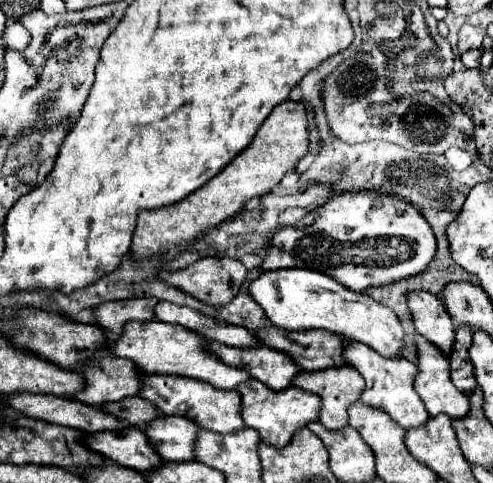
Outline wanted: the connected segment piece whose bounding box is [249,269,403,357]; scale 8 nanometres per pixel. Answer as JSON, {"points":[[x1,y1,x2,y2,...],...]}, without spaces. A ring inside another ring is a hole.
{"points":[[307,269,263,271,251,285,249,295,265,311,267,319,281,329,327,329,343,339,361,341,381,355,399,355,403,347,403,327,395,313,373,301,365,293,355,293,329,275]]}

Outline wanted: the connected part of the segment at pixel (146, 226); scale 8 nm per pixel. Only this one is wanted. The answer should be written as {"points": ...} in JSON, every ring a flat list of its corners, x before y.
{"points":[[291,99,279,103,263,121,253,141,219,175,215,175,211,181,207,181,203,187,199,187,179,203,139,211,131,243,131,257,143,259,157,253,167,259,175,257,175,253,183,251,205,231,221,225,225,219,239,213,249,199,271,191,283,179,283,175,299,163,299,159,307,153,307,147,309,125,305,105]]}

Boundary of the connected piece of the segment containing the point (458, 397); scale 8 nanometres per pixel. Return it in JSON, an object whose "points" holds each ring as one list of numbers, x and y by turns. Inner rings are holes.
{"points":[[415,335,415,343,417,343,417,377,415,377,415,391,421,397,421,401,425,403,427,411,431,415,439,415,439,413,447,413,451,419,455,417,465,417,469,411,469,397,465,393,461,393,449,377,449,361,447,357,427,339,423,339,421,335]]}

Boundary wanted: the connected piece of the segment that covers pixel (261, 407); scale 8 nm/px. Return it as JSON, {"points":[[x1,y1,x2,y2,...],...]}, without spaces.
{"points":[[247,379,247,383,243,383,243,387,237,387,235,391,241,395,243,423,247,427,255,429,259,433,261,441,265,441,267,445,273,445,277,449,285,447,297,429,319,419,321,399,315,393,303,391,299,387,291,387,291,391,271,391,267,385,259,383,255,379]]}

